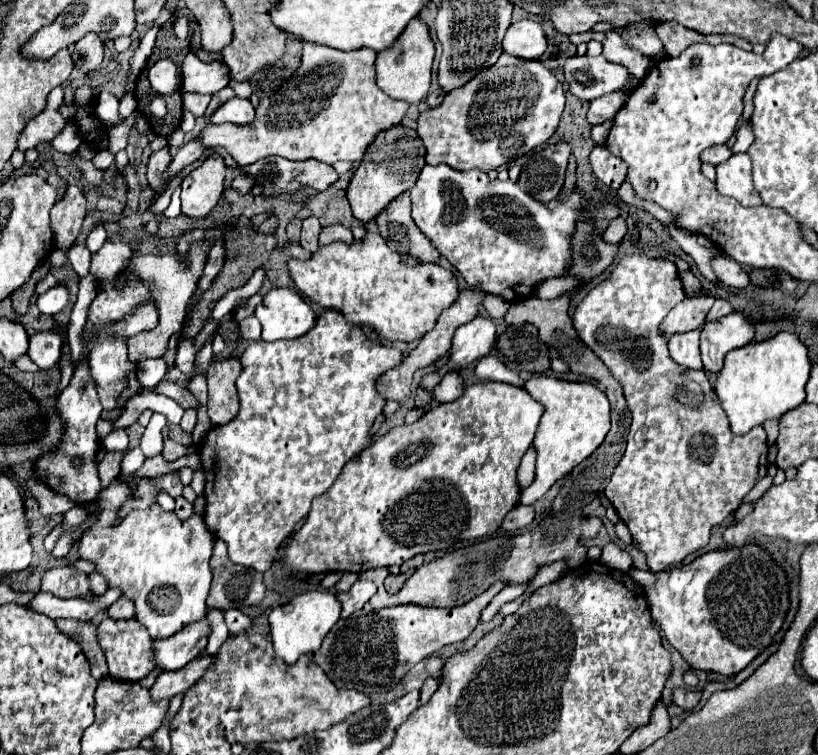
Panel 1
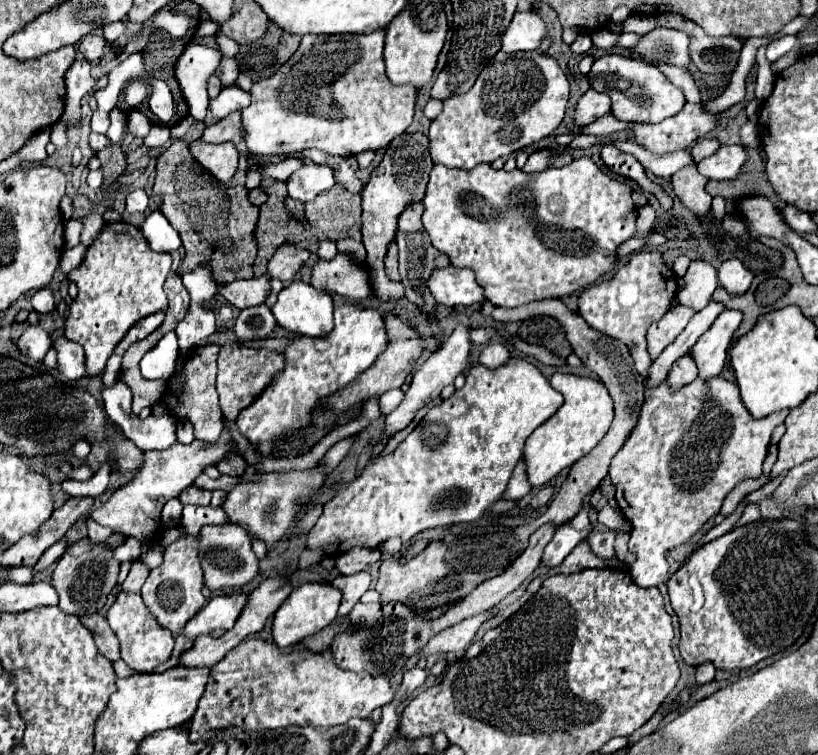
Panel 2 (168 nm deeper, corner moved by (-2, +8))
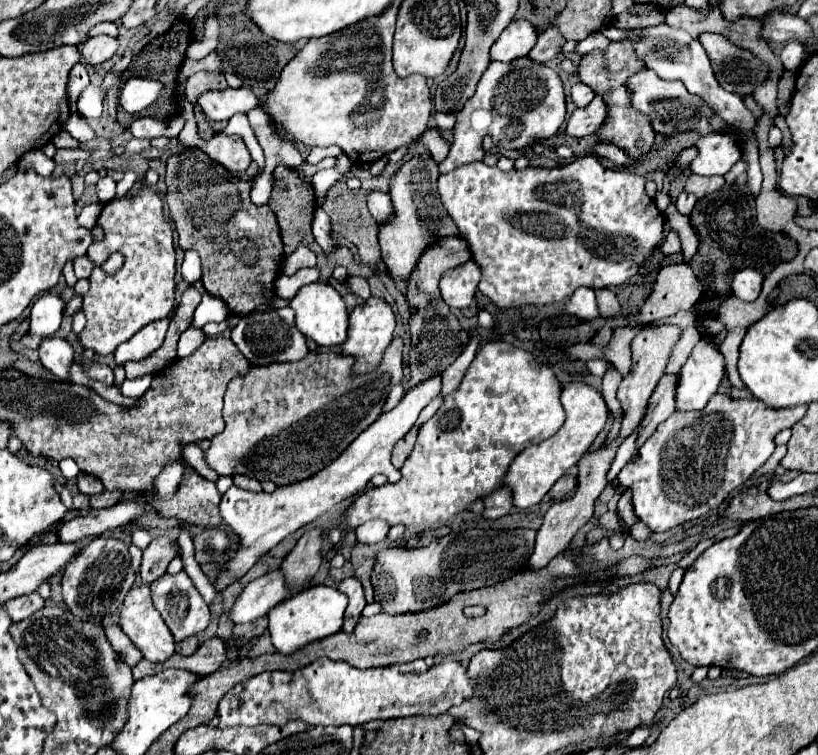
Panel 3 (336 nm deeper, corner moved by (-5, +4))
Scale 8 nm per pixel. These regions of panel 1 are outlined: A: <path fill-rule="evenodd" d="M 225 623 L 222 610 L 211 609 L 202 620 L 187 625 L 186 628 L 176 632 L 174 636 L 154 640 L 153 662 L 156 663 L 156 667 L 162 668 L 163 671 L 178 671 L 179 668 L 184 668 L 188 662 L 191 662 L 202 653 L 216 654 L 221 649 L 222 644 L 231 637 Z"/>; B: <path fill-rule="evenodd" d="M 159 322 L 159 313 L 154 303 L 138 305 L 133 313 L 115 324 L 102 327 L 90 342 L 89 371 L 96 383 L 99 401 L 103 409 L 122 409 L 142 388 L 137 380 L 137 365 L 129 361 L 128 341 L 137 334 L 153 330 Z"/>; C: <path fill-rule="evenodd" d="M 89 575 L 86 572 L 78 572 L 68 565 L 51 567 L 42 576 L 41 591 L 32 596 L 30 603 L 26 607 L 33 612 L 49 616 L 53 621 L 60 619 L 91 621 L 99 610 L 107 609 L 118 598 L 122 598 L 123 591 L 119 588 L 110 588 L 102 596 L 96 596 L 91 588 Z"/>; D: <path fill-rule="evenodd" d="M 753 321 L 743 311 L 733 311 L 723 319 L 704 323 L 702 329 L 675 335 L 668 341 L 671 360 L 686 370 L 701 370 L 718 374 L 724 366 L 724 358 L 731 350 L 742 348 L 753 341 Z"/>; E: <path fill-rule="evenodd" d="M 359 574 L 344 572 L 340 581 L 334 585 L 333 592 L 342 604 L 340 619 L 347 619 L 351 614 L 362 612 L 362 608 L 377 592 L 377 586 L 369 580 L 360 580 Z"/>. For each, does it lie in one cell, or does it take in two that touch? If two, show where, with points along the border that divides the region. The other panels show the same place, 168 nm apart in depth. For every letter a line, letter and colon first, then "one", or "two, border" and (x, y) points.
A: two, border (206, 617), (210, 624), (210, 629), (204, 652)
B: one
C: two, border (41, 591), (49, 591), (58, 597), (64, 598), (92, 599), (96, 597)
D: two, border (700, 329), (699, 353), (703, 368)
E: two, border (358, 578), (347, 591), (336, 593)

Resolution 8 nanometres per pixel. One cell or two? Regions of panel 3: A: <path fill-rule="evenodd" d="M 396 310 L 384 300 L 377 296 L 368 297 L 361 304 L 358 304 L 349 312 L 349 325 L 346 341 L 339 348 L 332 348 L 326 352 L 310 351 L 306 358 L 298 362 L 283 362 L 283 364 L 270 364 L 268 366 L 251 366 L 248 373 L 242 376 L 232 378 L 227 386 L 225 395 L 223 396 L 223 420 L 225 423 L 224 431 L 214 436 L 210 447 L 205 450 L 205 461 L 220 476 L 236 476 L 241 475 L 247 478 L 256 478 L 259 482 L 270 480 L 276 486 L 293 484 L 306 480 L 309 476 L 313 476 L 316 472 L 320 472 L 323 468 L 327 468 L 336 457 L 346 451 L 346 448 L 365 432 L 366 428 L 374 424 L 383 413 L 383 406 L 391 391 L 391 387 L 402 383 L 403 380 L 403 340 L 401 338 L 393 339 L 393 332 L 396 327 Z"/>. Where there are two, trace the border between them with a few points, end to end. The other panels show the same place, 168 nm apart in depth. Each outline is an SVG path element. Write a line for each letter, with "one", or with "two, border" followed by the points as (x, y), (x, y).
A: two, border (392, 338), (379, 363), (361, 374), (352, 371), (354, 358), (343, 353), (341, 347)

